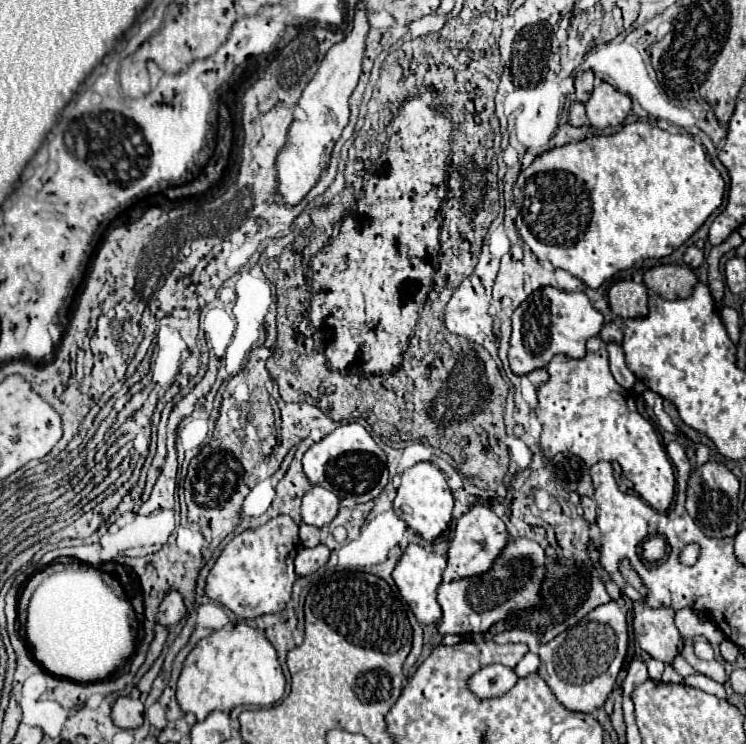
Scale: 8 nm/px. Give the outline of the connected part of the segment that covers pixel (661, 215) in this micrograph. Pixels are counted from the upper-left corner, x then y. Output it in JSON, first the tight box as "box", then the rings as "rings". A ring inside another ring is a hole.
{"box":[513,122,725,288],"rings":[[[649,122],[625,124],[615,134],[589,136],[589,138],[583,138],[579,142],[571,142],[571,144],[547,150],[541,156],[537,156],[529,168],[521,170],[521,174],[519,174],[519,178],[513,186],[513,196],[515,196],[515,204],[519,208],[519,220],[521,220],[519,232],[521,232],[521,238],[525,240],[525,244],[533,250],[533,254],[539,260],[549,260],[555,268],[563,268],[563,270],[571,272],[573,276],[583,280],[589,288],[599,288],[605,280],[613,278],[613,274],[617,274],[619,270],[631,268],[637,260],[669,256],[693,232],[697,232],[703,226],[703,222],[721,206],[723,192],[725,192],[725,182],[723,182],[721,174],[717,172],[717,168],[707,158],[707,154],[703,150],[703,144],[695,142],[693,136],[689,136],[689,134],[671,134],[671,132],[665,132],[665,130],[661,130],[661,128],[657,128]]]}

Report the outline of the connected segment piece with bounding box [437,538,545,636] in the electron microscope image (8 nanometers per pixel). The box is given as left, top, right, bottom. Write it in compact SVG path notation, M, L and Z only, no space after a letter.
M511 538L487 574L455 582L443 582L439 586L437 602L443 610L443 616L437 632L441 636L487 632L495 622L507 618L511 612L537 606L543 578L545 578L543 548L527 538Z

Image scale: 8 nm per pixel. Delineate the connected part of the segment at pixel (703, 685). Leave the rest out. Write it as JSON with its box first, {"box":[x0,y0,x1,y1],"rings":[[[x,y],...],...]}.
{"box":[684,674,726,699],"rings":[[[702,674],[688,676],[684,679],[684,683],[688,686],[699,688],[709,694],[713,694],[720,699],[726,698],[726,691],[724,686]]]}

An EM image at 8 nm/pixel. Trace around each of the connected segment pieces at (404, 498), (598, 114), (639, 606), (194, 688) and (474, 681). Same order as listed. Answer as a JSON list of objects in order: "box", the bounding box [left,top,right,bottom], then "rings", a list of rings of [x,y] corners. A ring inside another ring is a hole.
[{"box":[393,462,453,540],"rings":[[[417,462],[401,474],[401,484],[397,488],[397,496],[393,500],[393,510],[399,518],[405,520],[409,528],[413,528],[421,538],[435,540],[441,532],[451,524],[453,510],[453,492],[447,486],[445,474],[431,462]]]},{"box":[585,82,631,128],"rings":[[[599,82],[585,106],[591,126],[595,128],[619,126],[631,110],[631,98],[615,90],[609,82]]]},{"box":[633,602,681,664],"rings":[[[635,602],[633,606],[633,632],[639,646],[665,664],[673,662],[677,654],[677,644],[681,640],[681,634],[673,622],[675,612],[671,608],[653,610],[647,608],[643,602]]]},{"box":[177,622,285,720],"rings":[[[245,622],[227,624],[221,630],[211,632],[207,638],[203,638],[187,656],[181,676],[177,680],[177,702],[185,714],[195,714],[197,720],[205,720],[213,710],[231,712],[235,706],[251,704],[251,706],[273,706],[281,700],[285,692],[285,676],[281,672],[277,652],[271,646],[271,642],[265,638],[263,630],[251,628]]]},{"box":[469,664,517,698],"rings":[[[493,664],[493,666],[485,666],[485,670],[477,672],[469,680],[469,688],[479,698],[495,698],[495,696],[501,696],[507,690],[511,690],[511,686],[515,686],[515,682],[517,682],[517,674],[511,668]]]}]

